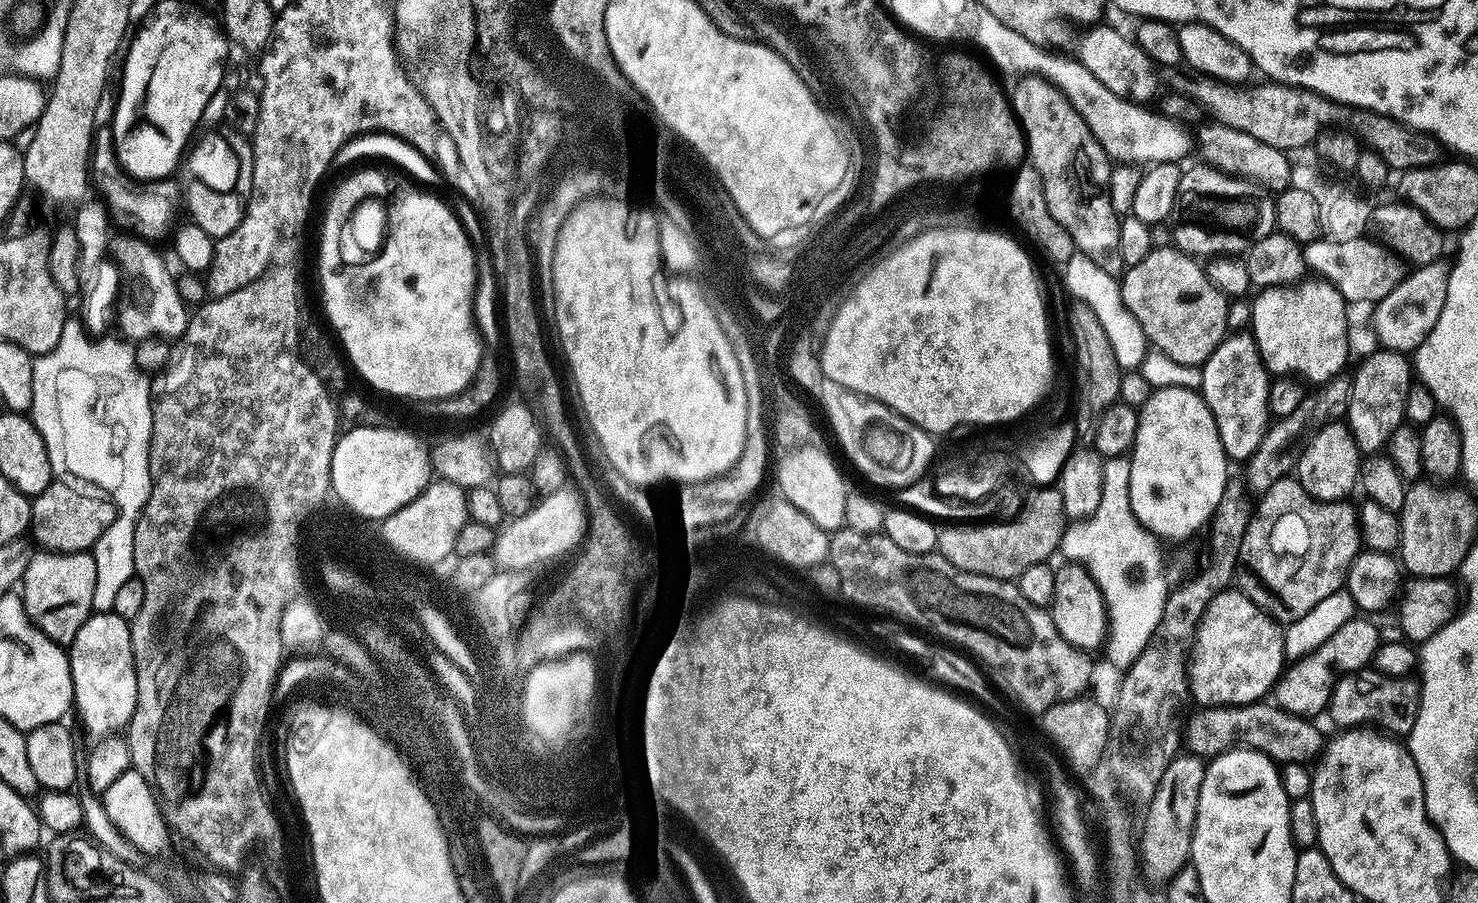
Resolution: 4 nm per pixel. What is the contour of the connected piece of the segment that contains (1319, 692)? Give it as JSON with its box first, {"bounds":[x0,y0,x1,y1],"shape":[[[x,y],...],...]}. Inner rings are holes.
{"bounds":[1274,618,1382,718],"shape":[[[1357,618],[1346,622],[1346,626],[1340,627],[1330,638],[1326,638],[1326,642],[1318,646],[1318,650],[1301,660],[1291,661],[1276,681],[1274,700],[1278,707],[1305,718],[1316,718],[1319,712],[1323,713],[1332,699],[1336,681],[1349,672],[1367,669],[1382,643],[1379,630],[1368,620],[1371,619]]]}

